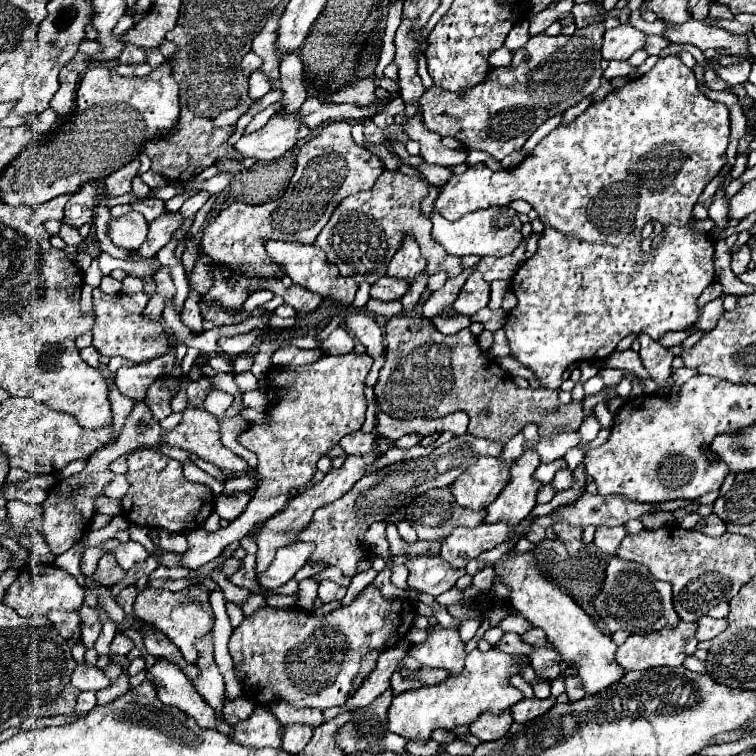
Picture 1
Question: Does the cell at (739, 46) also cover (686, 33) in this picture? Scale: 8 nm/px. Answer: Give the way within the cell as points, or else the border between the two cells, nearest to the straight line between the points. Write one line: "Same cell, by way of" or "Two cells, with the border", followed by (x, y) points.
Same cell, by way of (703, 34), (688, 28)

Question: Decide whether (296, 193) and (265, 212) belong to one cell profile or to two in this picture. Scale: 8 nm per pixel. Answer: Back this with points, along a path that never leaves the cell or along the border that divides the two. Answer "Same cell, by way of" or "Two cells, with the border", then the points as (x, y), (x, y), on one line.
Same cell, by way of (265, 211)

